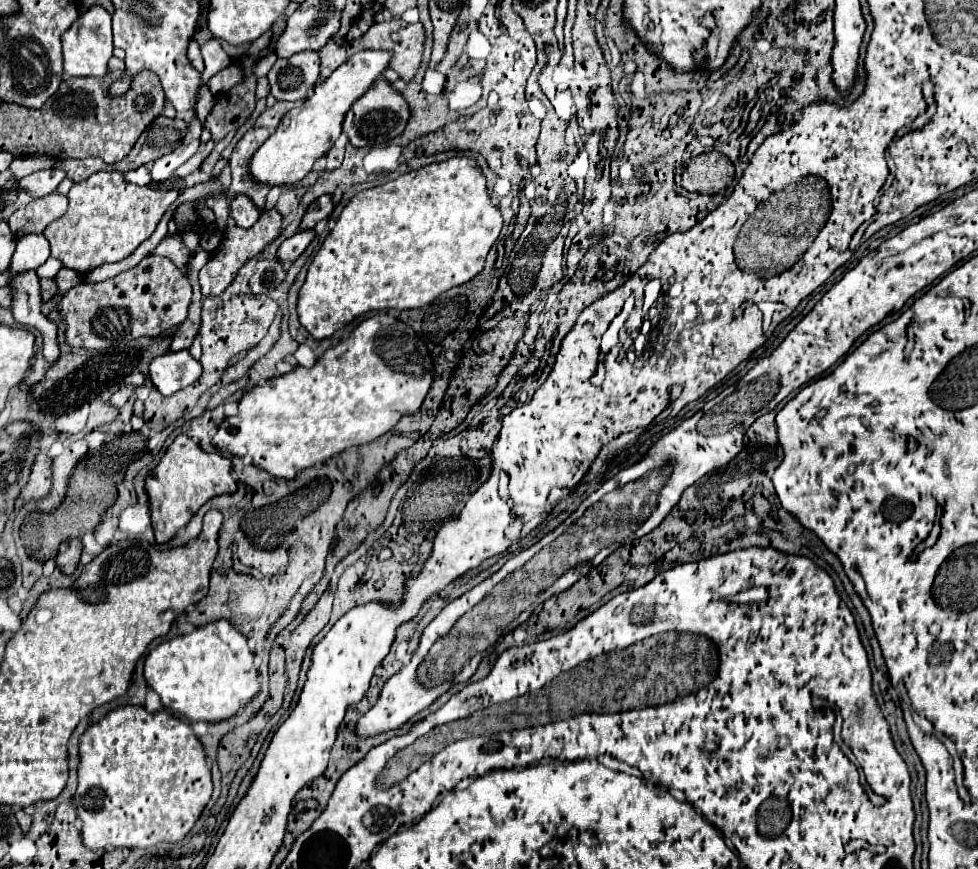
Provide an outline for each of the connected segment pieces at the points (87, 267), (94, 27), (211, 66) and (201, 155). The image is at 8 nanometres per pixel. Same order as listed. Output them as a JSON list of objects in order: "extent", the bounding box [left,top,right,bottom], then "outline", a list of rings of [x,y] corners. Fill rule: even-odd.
[{"extent":[43,171,179,273],"outline":[[[99,171],[91,179],[75,183],[71,187],[69,211],[61,219],[47,225],[43,235],[51,243],[51,255],[61,259],[65,267],[75,269],[79,273],[89,273],[91,269],[103,263],[115,263],[115,261],[123,261],[125,257],[129,257],[145,239],[151,237],[157,223],[169,211],[169,207],[175,203],[177,197],[179,197],[177,191],[161,191],[153,187],[133,185],[125,181],[125,175],[121,171]]]},{"extent":[61,7,113,77],"outline":[[[91,7],[61,37],[65,57],[65,77],[99,77],[107,73],[107,61],[113,55],[111,15],[103,7]]]},{"extent":[201,41,233,83],"outline":[[[207,41],[205,45],[201,45],[201,57],[205,63],[205,69],[201,73],[203,83],[207,83],[207,79],[211,79],[215,73],[227,69],[233,63],[233,59],[227,55],[219,41]]]},{"extent":[175,141,213,177],"outline":[[[209,141],[203,151],[197,151],[197,153],[195,153],[193,157],[189,157],[181,167],[177,167],[177,169],[175,169],[175,175],[177,175],[177,177],[187,177],[187,175],[191,175],[193,171],[197,171],[197,169],[201,167],[201,163],[205,161],[205,157],[211,153],[211,149],[213,149],[213,141]]]}]

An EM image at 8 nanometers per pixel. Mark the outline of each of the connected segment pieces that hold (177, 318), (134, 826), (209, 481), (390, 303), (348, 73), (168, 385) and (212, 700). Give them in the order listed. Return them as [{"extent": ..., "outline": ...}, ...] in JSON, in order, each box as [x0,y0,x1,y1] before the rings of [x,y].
[{"extent":[59,255,191,349],"outline":[[[147,255],[141,267],[133,267],[123,277],[103,283],[79,283],[61,293],[59,309],[67,323],[67,345],[85,349],[109,349],[125,345],[137,337],[161,335],[165,329],[177,327],[187,319],[191,303],[191,285],[187,277],[169,261]]]},{"extent":[73,705,211,851],"outline":[[[135,705],[113,709],[83,733],[79,751],[79,787],[73,801],[77,815],[83,821],[83,845],[91,851],[177,843],[191,831],[211,799],[211,771],[207,767],[203,745],[193,735],[189,723],[167,711],[149,713],[145,707]]]},{"extent":[145,435,237,543],"outline":[[[179,435],[165,451],[159,465],[153,469],[145,481],[149,505],[151,505],[151,525],[157,543],[167,543],[183,529],[191,517],[213,497],[235,493],[237,481],[231,477],[231,461],[219,453],[205,453],[191,437]]]},{"extent":[299,157,501,339],"outline":[[[451,157],[409,171],[385,185],[365,189],[343,207],[337,225],[313,257],[299,291],[299,321],[315,339],[327,339],[369,311],[425,307],[441,293],[471,281],[483,271],[485,257],[497,241],[501,227],[501,213],[491,203],[485,175],[473,157]]]},{"extent":[249,51,393,185],"outline":[[[359,51],[347,59],[337,71],[333,71],[323,83],[315,85],[313,97],[305,99],[303,105],[291,109],[275,129],[275,133],[257,149],[251,159],[249,171],[255,181],[269,185],[293,185],[301,181],[313,163],[323,157],[337,137],[341,135],[341,125],[351,109],[351,105],[363,97],[379,75],[389,67],[393,53],[389,51]]]},{"extent":[149,351,201,397],"outline":[[[189,351],[185,353],[165,353],[149,365],[149,375],[153,385],[165,397],[189,387],[201,377],[201,363],[195,361]]]},{"extent":[145,619,261,723],"outline":[[[221,619],[193,633],[179,635],[155,647],[145,659],[147,685],[161,697],[163,707],[191,723],[219,723],[237,715],[261,689],[259,673],[253,665],[253,653],[229,621]]]}]

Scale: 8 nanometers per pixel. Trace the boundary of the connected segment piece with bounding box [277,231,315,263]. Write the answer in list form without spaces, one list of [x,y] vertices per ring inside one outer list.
[[[299,231],[293,237],[285,239],[283,245],[277,251],[279,261],[283,261],[283,263],[285,261],[295,261],[307,249],[307,245],[313,241],[313,237],[315,237],[315,231]]]

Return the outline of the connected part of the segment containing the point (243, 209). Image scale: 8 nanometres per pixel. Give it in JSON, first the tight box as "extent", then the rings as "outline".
{"extent":[231,195,259,229],"outline":[[[237,195],[231,201],[231,217],[233,217],[233,221],[235,221],[237,227],[249,229],[259,219],[259,209],[255,207],[255,203],[249,197]]]}

